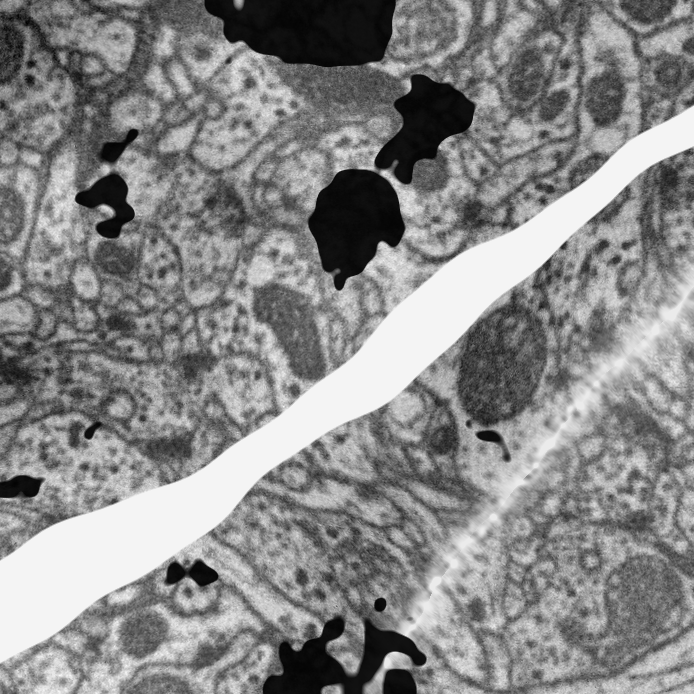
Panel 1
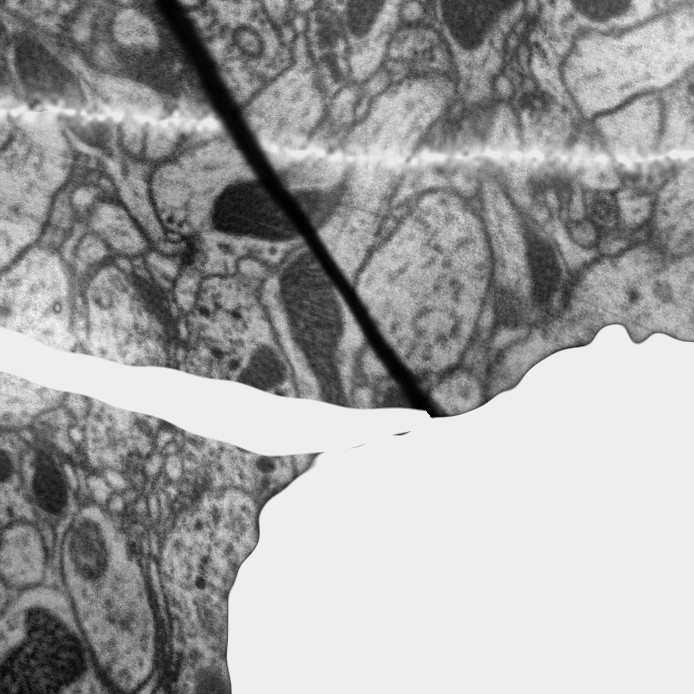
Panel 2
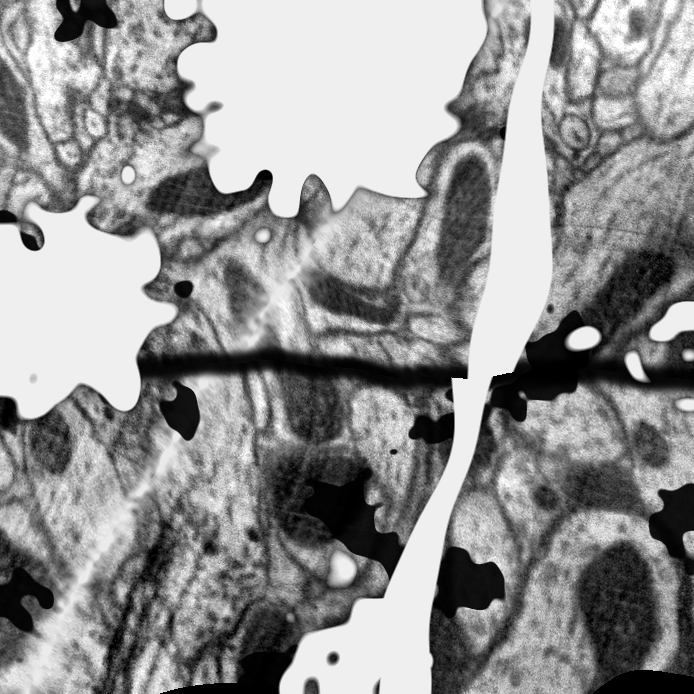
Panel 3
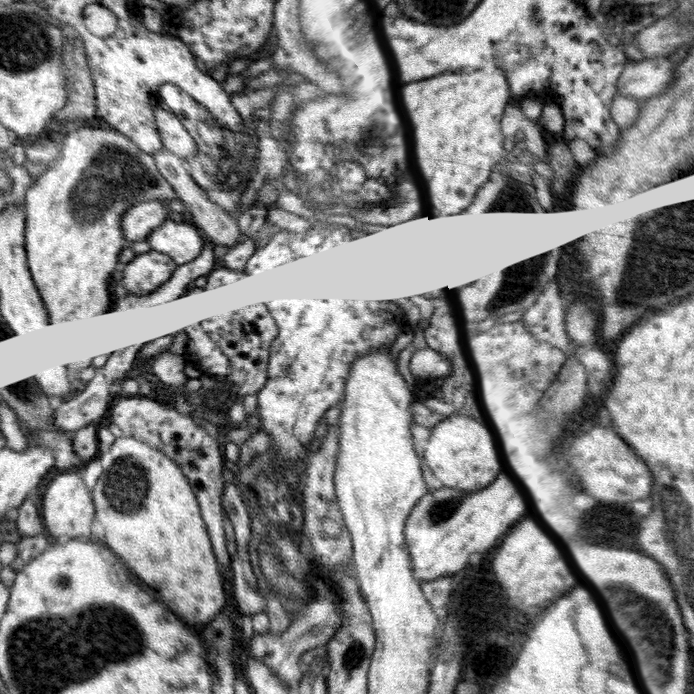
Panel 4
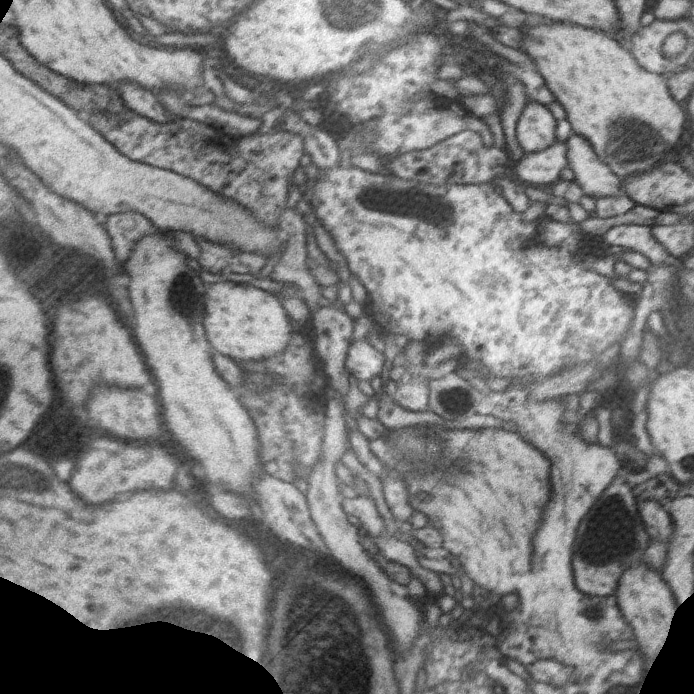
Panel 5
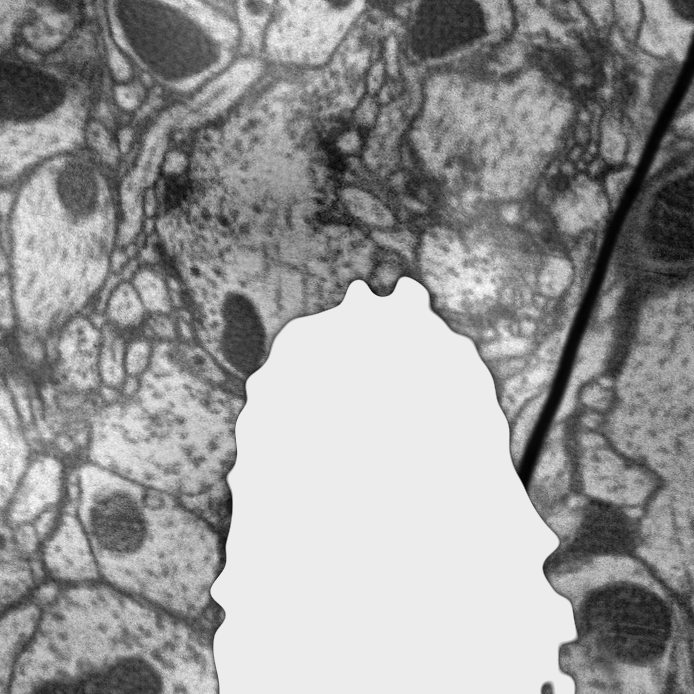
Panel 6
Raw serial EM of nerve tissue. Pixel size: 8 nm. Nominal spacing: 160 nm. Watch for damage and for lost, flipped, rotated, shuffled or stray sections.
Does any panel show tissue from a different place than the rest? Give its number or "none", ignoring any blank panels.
1

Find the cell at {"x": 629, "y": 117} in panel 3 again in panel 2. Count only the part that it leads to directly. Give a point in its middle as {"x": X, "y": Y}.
{"x": 635, "y": 207}

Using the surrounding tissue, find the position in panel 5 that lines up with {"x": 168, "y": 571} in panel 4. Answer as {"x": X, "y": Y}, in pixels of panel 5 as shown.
{"x": 260, "y": 16}

